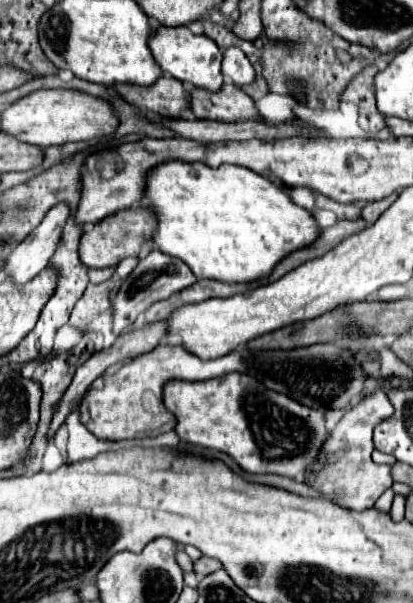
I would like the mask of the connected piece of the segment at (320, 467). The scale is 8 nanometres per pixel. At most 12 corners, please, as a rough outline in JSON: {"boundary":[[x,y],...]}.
{"boundary":[[362,396],[330,432],[310,486],[352,510],[392,486],[372,430],[394,408]]}

